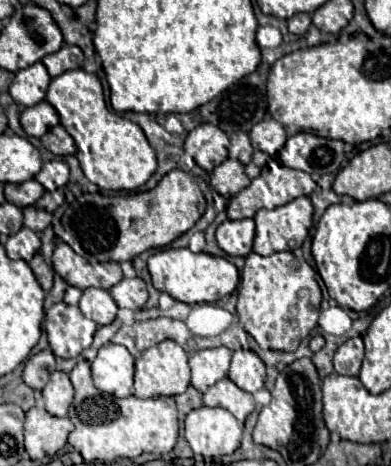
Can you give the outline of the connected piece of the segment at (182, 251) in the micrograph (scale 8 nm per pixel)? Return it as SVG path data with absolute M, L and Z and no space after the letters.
M165 248L155 252L147 268L151 272L153 286L161 292L167 292L171 298L185 302L185 304L199 304L199 302L217 302L223 296L229 296L239 284L239 272L233 262L211 256L207 252L191 252L189 248Z

